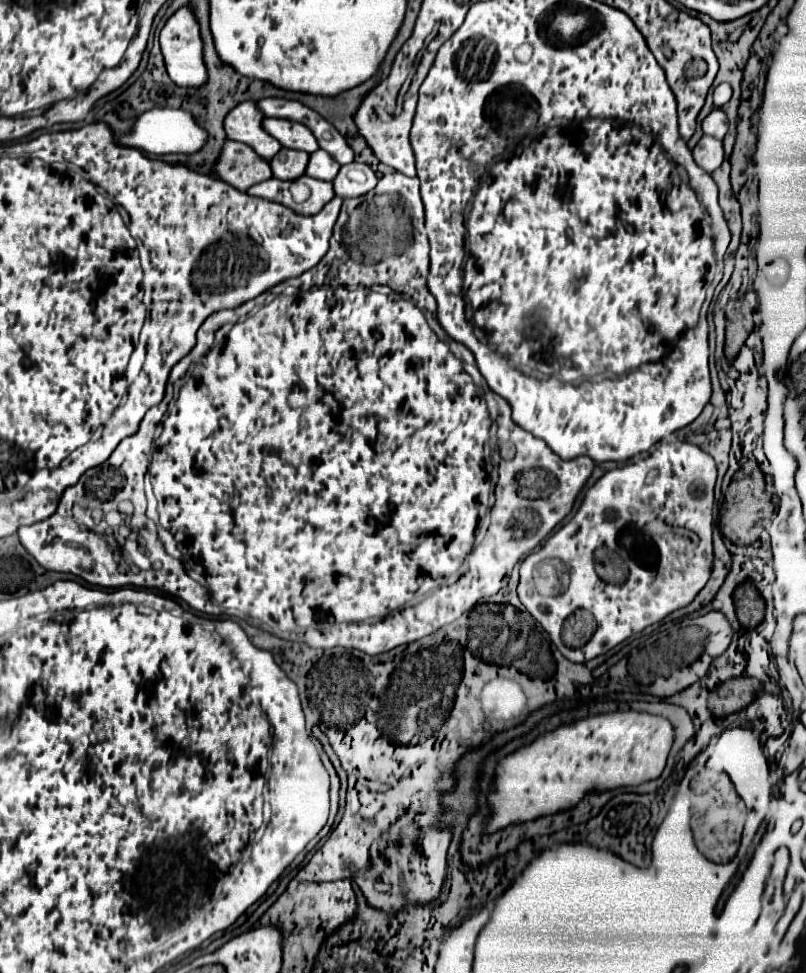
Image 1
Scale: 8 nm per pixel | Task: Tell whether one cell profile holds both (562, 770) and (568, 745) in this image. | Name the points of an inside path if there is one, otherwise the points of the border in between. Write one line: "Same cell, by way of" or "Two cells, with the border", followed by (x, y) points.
Same cell, by way of (564, 758)

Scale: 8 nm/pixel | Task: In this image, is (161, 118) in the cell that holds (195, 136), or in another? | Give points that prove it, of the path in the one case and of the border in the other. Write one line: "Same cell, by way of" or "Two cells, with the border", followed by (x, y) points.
Same cell, by way of (186, 129)

